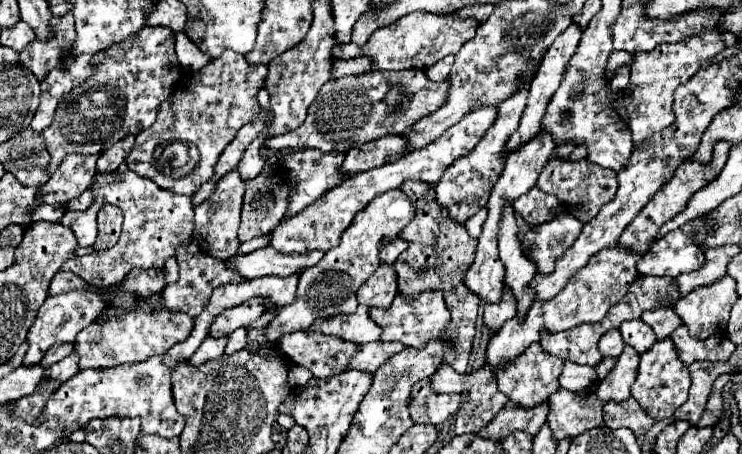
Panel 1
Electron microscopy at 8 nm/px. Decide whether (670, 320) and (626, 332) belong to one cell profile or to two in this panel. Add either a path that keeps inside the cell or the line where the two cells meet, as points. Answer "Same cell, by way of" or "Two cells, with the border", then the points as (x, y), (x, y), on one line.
Two cells, with the border (640, 318), (647, 326), (650, 326), (653, 329), (654, 335), (657, 337), (657, 340)

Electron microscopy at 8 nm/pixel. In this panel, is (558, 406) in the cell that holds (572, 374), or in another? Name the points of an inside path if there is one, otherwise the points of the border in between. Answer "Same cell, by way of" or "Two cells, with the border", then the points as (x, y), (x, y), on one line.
Two cells, with the border (560, 387), (573, 392), (580, 392), (581, 390), (583, 390), (583, 388), (589, 387), (591, 384), (597, 382)

